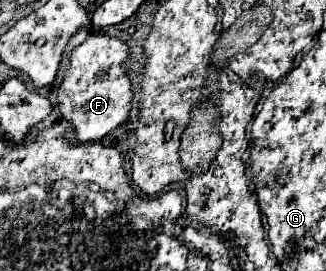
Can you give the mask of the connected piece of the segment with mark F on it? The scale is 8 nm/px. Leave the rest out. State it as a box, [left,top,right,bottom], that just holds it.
[58,35,132,141]

